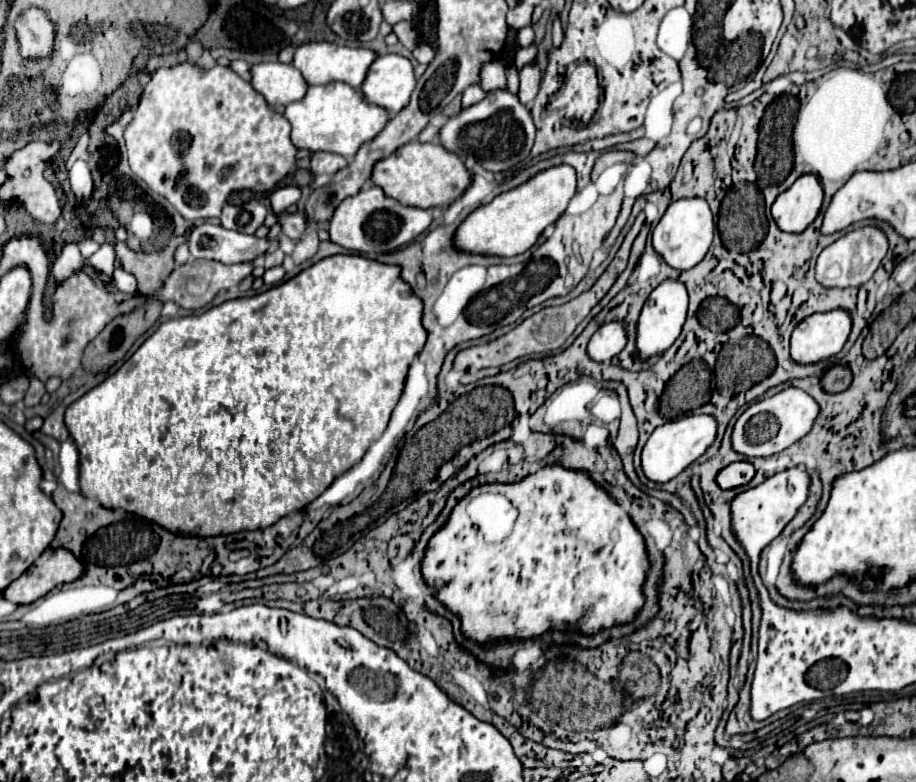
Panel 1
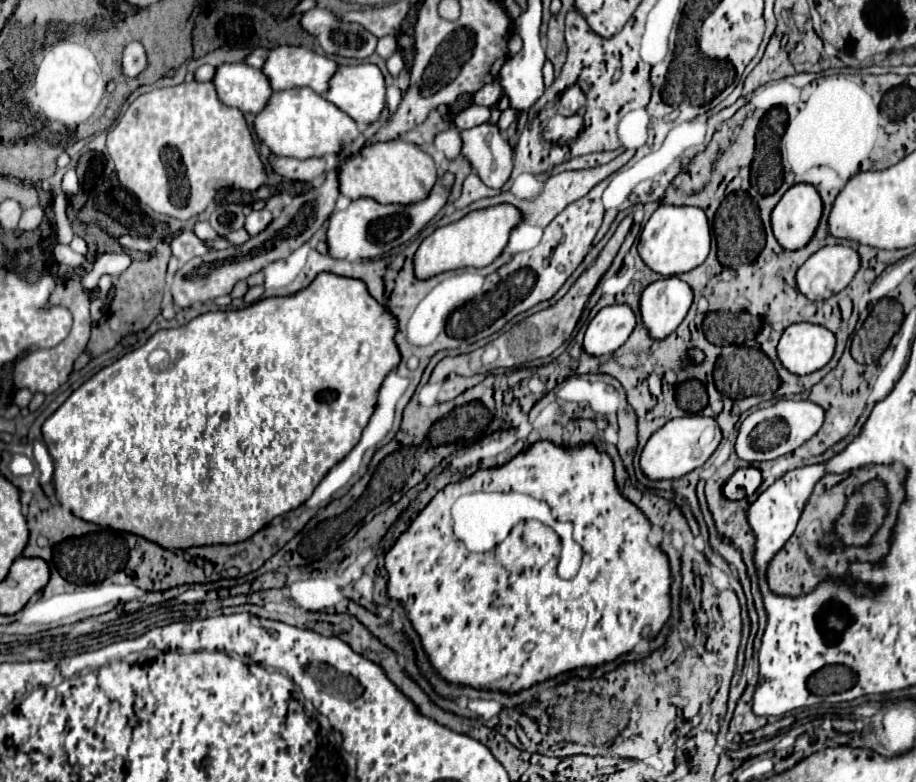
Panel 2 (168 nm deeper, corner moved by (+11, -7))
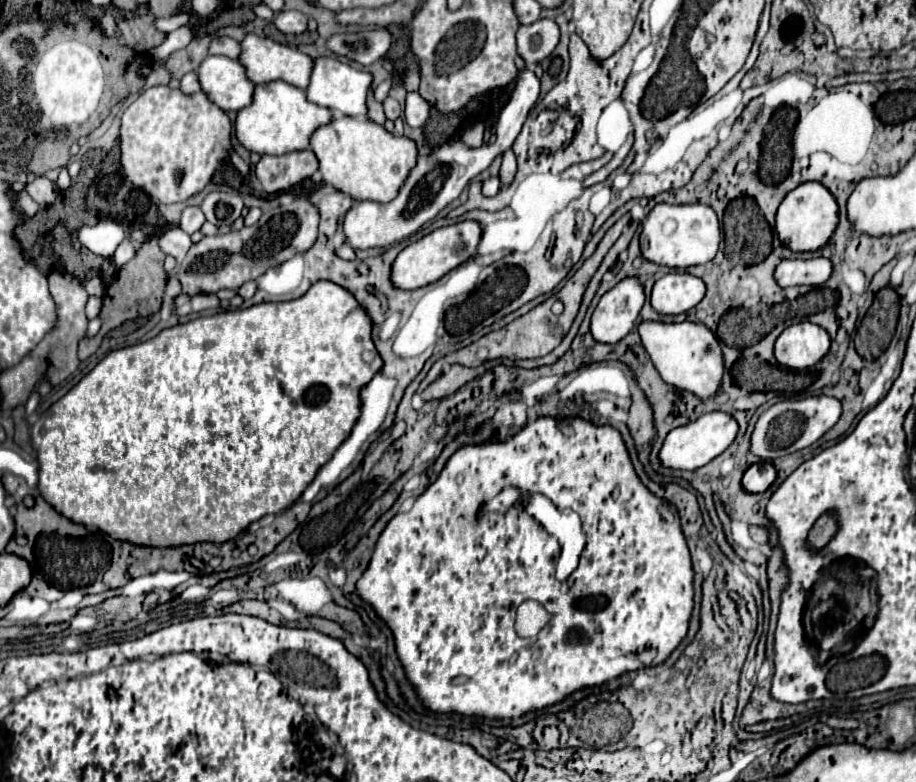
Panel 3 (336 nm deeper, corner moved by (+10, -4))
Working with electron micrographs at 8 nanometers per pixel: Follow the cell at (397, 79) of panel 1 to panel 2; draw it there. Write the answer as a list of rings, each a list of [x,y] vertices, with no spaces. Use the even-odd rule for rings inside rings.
[[[358,64],[358,66],[340,66],[336,76],[332,76],[330,90],[326,98],[346,112],[356,124],[372,124],[382,116],[386,108],[386,84],[380,68],[376,64]]]

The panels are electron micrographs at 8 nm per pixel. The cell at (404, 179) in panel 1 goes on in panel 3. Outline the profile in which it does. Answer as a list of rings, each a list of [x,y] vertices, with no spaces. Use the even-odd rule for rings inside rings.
[[[337,115],[327,125],[315,129],[309,149],[319,161],[323,179],[357,201],[389,203],[399,193],[417,159],[417,147],[411,139],[393,135],[383,125],[365,121],[363,117],[349,115]]]

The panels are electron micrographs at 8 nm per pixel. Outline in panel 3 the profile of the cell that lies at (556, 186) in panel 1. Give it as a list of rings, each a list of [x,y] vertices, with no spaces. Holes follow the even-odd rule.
[[[461,221],[449,227],[435,229],[433,233],[421,237],[419,241],[407,245],[391,265],[391,283],[399,289],[419,289],[429,283],[439,281],[445,273],[465,263],[477,251],[477,241],[481,239],[481,227],[475,221]]]

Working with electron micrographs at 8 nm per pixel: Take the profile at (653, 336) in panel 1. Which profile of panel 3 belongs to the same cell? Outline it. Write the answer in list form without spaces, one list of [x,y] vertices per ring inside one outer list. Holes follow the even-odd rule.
[[[667,273],[655,281],[651,305],[657,313],[687,313],[705,297],[705,283],[689,273]]]

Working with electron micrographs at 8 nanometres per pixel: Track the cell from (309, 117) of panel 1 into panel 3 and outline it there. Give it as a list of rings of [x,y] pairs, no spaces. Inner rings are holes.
[[[271,81],[271,83],[257,85],[253,91],[251,105],[243,107],[237,113],[235,137],[251,153],[285,155],[285,153],[307,149],[313,129],[325,125],[329,117],[333,117],[329,109],[321,109],[321,105],[313,105],[311,101],[305,101],[303,89],[297,89],[285,81]]]

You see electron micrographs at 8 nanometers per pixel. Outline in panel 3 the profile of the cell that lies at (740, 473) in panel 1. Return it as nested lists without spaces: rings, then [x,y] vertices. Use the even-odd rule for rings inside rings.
[[[763,461],[757,465],[751,465],[743,475],[743,487],[749,493],[763,493],[771,487],[771,483],[777,479],[777,471],[773,463]]]

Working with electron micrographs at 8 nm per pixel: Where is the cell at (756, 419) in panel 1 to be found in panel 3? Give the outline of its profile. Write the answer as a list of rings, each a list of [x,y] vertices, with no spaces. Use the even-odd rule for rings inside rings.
[[[827,395],[817,397],[805,397],[797,401],[779,401],[771,409],[767,409],[753,431],[751,437],[751,453],[763,459],[777,459],[795,451],[801,451],[809,445],[813,445],[817,439],[821,439],[841,417],[841,401]]]

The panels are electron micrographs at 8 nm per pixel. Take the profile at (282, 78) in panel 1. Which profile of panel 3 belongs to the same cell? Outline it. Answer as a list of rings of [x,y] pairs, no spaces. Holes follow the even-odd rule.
[[[207,55],[199,69],[201,91],[223,111],[239,111],[253,99],[253,83],[245,77],[241,63],[223,55]]]

